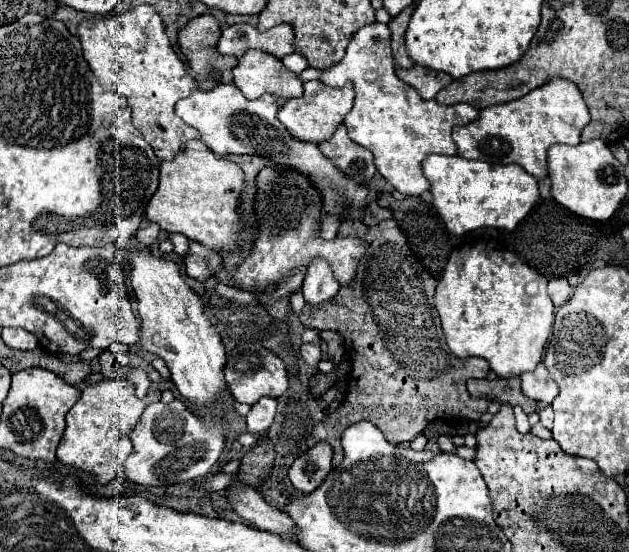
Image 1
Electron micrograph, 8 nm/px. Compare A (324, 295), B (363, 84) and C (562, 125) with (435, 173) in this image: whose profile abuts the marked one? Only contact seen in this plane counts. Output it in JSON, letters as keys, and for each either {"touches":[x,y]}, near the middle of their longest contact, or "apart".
{"A":"apart","B":{"touches":[423,160]},"C":{"touches":[501,164]}}

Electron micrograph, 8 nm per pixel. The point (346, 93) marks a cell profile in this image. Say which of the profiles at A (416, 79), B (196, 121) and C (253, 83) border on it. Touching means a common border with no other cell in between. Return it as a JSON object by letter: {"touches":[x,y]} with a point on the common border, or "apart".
{"A":"apart","B":{"touches":[292,134]},"C":{"touches":[300,96]}}

